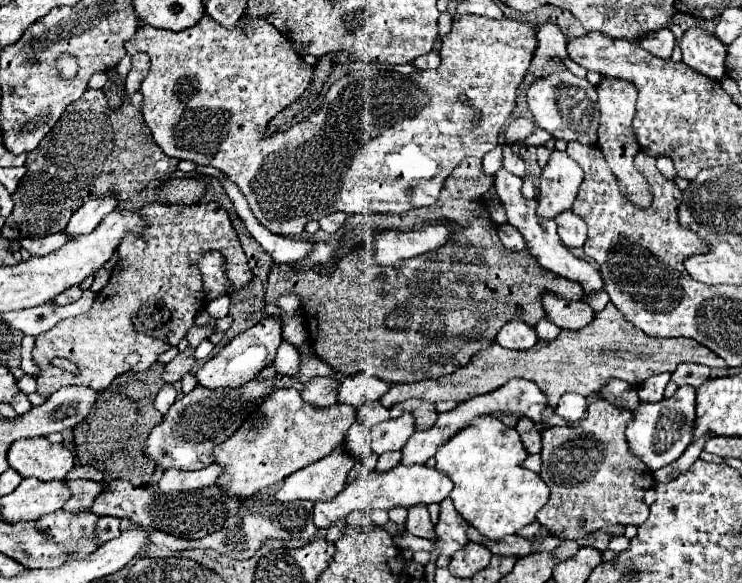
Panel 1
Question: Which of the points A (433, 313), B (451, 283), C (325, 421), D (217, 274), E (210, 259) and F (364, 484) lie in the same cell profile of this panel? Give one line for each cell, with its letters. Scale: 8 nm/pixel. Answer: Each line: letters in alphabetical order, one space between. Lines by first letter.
A B
C
D E
F

